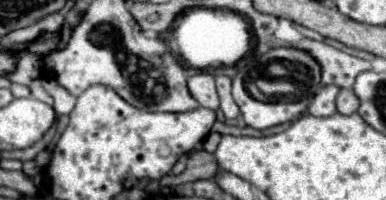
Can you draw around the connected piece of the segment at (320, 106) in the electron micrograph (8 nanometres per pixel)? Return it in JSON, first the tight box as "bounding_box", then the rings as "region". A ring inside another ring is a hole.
{"bounding_box":[308,86,340,118],"region":[[[322,86],[320,92],[314,96],[308,112],[312,116],[322,116],[322,118],[336,114],[338,112],[336,110],[336,96],[338,96],[338,92],[340,92],[338,86]]]}

